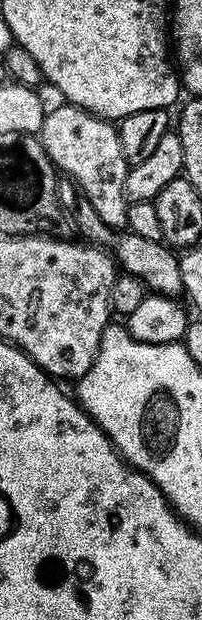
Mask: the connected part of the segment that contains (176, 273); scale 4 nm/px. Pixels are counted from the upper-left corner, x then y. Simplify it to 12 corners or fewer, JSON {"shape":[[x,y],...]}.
{"shape":[[59,177],[60,210],[152,294],[184,292],[163,241],[105,223],[83,188]]}

